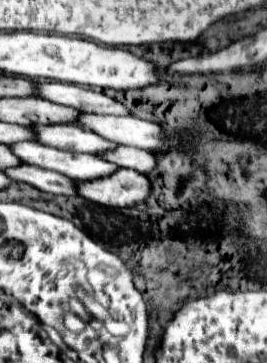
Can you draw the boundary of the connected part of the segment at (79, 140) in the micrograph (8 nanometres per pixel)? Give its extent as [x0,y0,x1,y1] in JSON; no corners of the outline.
[32,124,118,154]

